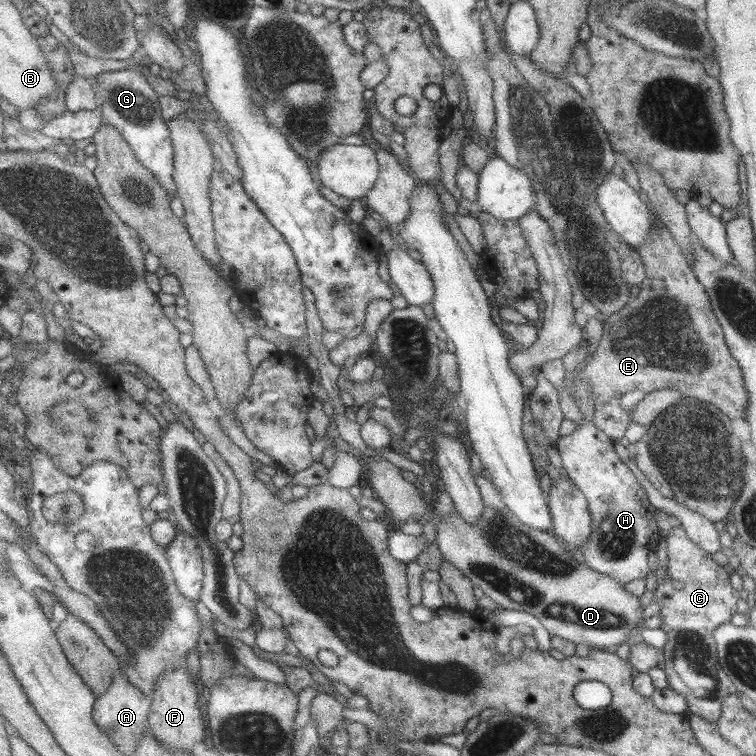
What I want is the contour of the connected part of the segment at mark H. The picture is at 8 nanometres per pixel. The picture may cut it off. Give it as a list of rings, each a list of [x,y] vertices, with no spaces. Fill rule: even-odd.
[[[574,378],[571,390],[582,420],[569,436],[559,437],[555,447],[562,460],[562,473],[574,482],[589,504],[593,526],[590,538],[581,550],[583,564],[595,572],[610,576],[619,584],[637,578],[643,579],[649,571],[647,556],[663,539],[654,519],[656,508],[649,502],[630,468],[621,462],[613,451],[613,440],[593,425],[594,408],[593,401],[588,396],[589,385]]]

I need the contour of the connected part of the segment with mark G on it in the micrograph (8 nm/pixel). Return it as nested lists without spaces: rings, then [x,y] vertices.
[[[135,69],[104,72],[94,82],[96,94],[99,96],[100,106],[104,112],[104,124],[112,124],[122,132],[131,149],[135,150],[141,164],[150,168],[159,184],[174,195],[170,202],[171,206],[174,213],[185,221],[186,205],[178,193],[178,184],[174,179],[175,148],[168,122],[165,122],[161,112],[161,95],[153,88],[148,78]]]

